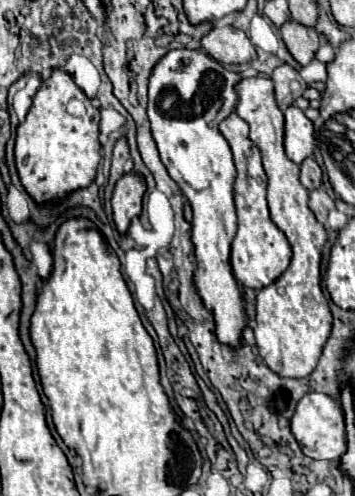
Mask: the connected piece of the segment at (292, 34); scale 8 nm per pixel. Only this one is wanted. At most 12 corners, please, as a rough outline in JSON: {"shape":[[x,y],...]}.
{"shape":[[289,20],[279,28],[287,50],[301,66],[319,48],[315,28]]}

